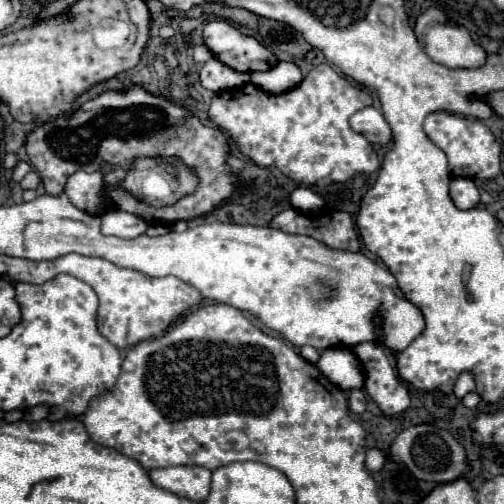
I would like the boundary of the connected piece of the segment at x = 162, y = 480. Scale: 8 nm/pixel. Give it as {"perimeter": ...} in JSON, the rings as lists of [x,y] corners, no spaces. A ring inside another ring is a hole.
{"perimeter":[[[172,466],[172,468],[156,468],[150,472],[150,478],[156,486],[194,500],[204,502],[210,494],[210,478],[212,472],[202,466]],[[202,490],[202,496],[200,496]]]}

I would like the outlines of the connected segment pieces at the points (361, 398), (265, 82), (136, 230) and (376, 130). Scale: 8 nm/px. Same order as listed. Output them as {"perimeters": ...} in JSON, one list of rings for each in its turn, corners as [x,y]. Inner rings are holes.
{"perimeters":[[[[352,390],[350,392],[350,410],[354,414],[362,414],[366,410],[366,396],[362,390]]],[[[280,60],[272,70],[250,74],[252,84],[272,94],[282,94],[284,90],[292,90],[292,86],[300,84],[300,78],[302,78],[300,68],[294,62],[284,62],[284,60]]],[[[116,210],[106,212],[102,216],[102,234],[104,236],[118,236],[118,238],[138,238],[148,230],[148,224],[134,214]]],[[[368,106],[360,112],[356,112],[350,118],[350,126],[352,126],[352,130],[356,130],[364,138],[368,138],[368,142],[372,142],[372,144],[386,146],[392,140],[392,130],[390,130],[388,122],[384,120],[382,112],[376,110],[374,106]]]]}

